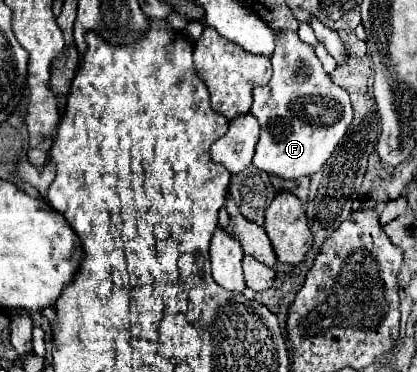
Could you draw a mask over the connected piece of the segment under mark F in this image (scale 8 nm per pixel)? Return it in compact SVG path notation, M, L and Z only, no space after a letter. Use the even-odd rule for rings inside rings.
M274 32L274 36L276 48L270 58L274 74L266 86L254 88L254 102L250 108L250 114L254 114L260 122L260 140L256 144L254 166L280 178L302 178L318 172L326 164L326 160L332 156L338 142L346 134L354 112L348 92L344 92L344 88L336 86L330 80L310 44L304 44L296 32Z

